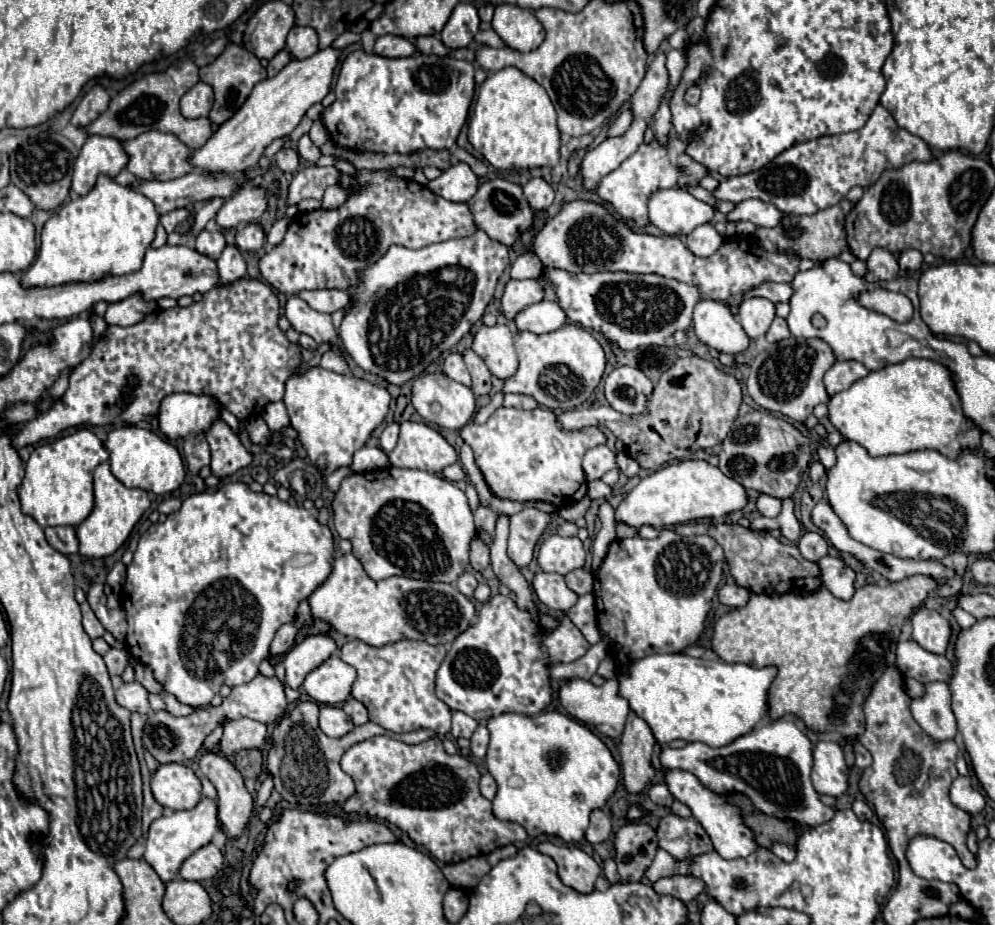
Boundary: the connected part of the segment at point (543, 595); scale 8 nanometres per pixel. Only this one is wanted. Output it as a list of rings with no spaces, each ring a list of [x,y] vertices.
[[[538,570],[532,578],[532,586],[538,600],[552,610],[568,612],[578,600],[578,596],[564,584],[564,576],[556,572]]]

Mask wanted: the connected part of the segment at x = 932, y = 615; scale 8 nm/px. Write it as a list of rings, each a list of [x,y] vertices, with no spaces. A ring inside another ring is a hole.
[[[920,608],[912,616],[912,640],[926,652],[944,654],[950,640],[950,624],[936,610]]]

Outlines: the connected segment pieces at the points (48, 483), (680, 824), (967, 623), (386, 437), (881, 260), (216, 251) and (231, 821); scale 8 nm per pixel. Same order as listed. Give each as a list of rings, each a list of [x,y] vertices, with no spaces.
[[[86,428],[62,436],[54,442],[36,446],[26,464],[26,476],[18,488],[22,512],[32,516],[44,528],[82,524],[82,520],[86,520],[94,508],[92,472],[106,460],[108,450],[104,448],[102,440]]]
[[[666,814],[658,824],[660,848],[670,852],[674,858],[688,858],[714,850],[708,834],[694,818],[678,818]]]
[[[954,608],[954,610],[950,610],[950,614],[956,618],[956,622],[960,624],[960,628],[970,628],[974,622],[976,622],[976,618],[974,616],[970,616],[968,612],[964,612],[962,608]]]
[[[392,422],[392,424],[388,424],[388,426],[384,428],[384,432],[382,432],[382,436],[380,436],[380,448],[388,454],[388,452],[394,450],[396,442],[398,442],[398,424]]]
[[[874,248],[874,252],[868,256],[868,282],[878,280],[892,280],[898,276],[898,260],[892,252],[886,252],[884,248]]]
[[[202,230],[202,232],[196,236],[196,240],[194,240],[194,248],[196,248],[200,254],[212,258],[212,260],[218,260],[220,254],[222,254],[222,250],[226,248],[224,234],[222,234],[222,232]]]
[[[206,752],[200,758],[200,770],[218,792],[218,818],[222,822],[222,832],[226,838],[238,840],[252,814],[252,796],[248,794],[240,772],[228,758],[216,752]]]

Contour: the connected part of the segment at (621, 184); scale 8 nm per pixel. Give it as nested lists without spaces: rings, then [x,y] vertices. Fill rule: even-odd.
[[[670,136],[668,148],[662,148],[656,140],[650,146],[640,146],[630,158],[626,158],[614,172],[604,176],[604,184],[598,184],[598,196],[604,202],[610,202],[622,218],[634,220],[638,226],[648,222],[648,196],[660,188],[684,188],[688,184],[698,184],[706,176],[706,168],[694,162],[684,152],[684,142]]]

